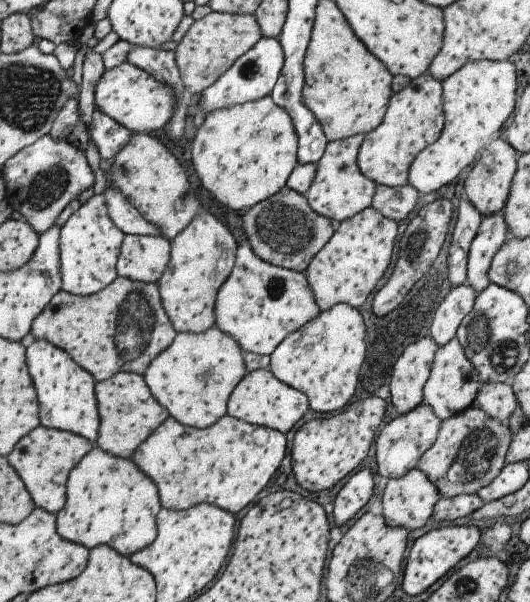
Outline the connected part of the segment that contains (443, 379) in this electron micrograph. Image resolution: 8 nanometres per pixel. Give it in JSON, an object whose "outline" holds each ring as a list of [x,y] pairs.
{"outline":[[[457,338],[451,339],[436,350],[429,378],[423,387],[423,403],[428,404],[441,420],[450,419],[473,406],[482,384],[478,374]]]}

